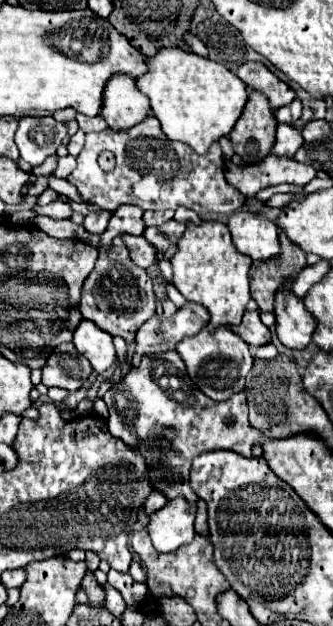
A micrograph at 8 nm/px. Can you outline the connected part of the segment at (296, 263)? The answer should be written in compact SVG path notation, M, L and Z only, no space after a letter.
M283 232L279 234L279 246L283 248L283 260L269 260L263 264L255 264L251 270L251 298L259 304L261 312L273 312L273 300L275 292L283 286L287 278L295 278L303 268L305 252L301 248L295 248Z

